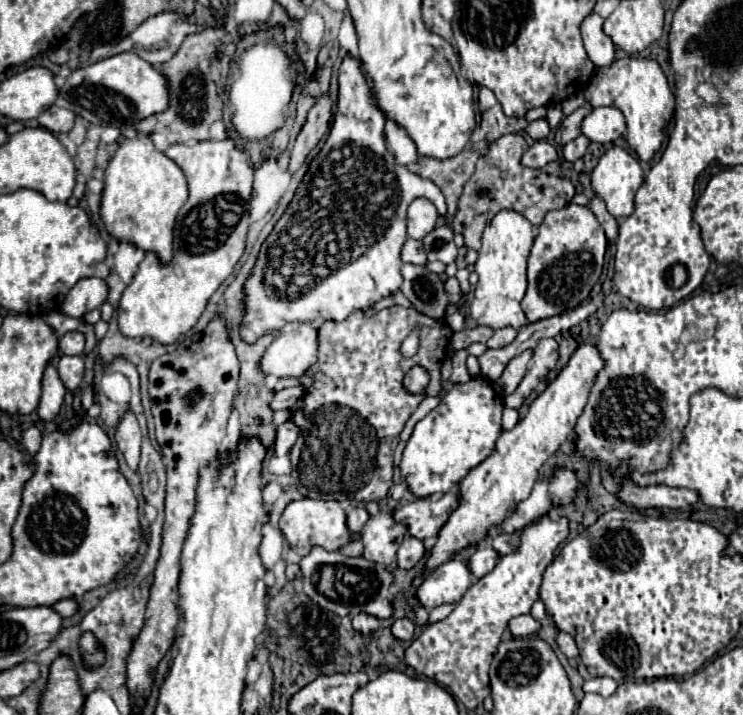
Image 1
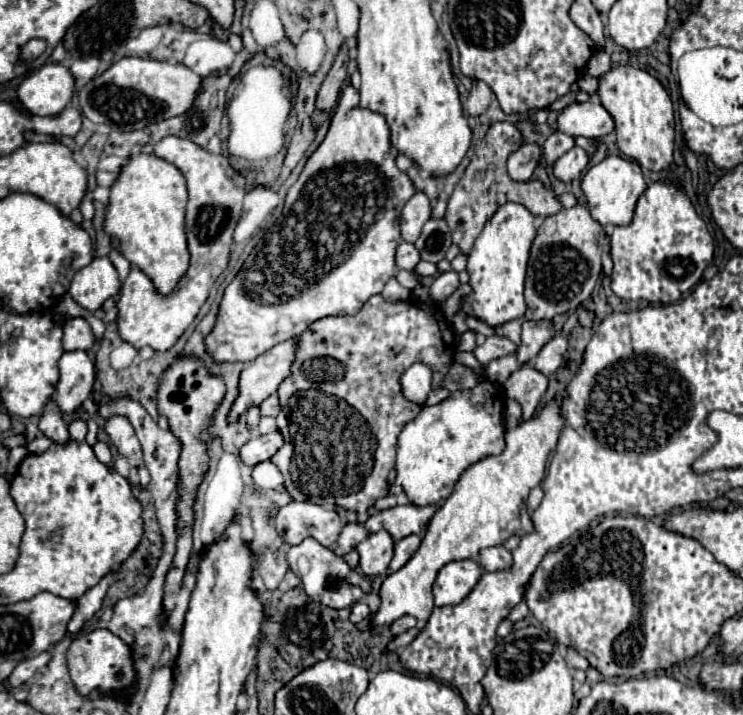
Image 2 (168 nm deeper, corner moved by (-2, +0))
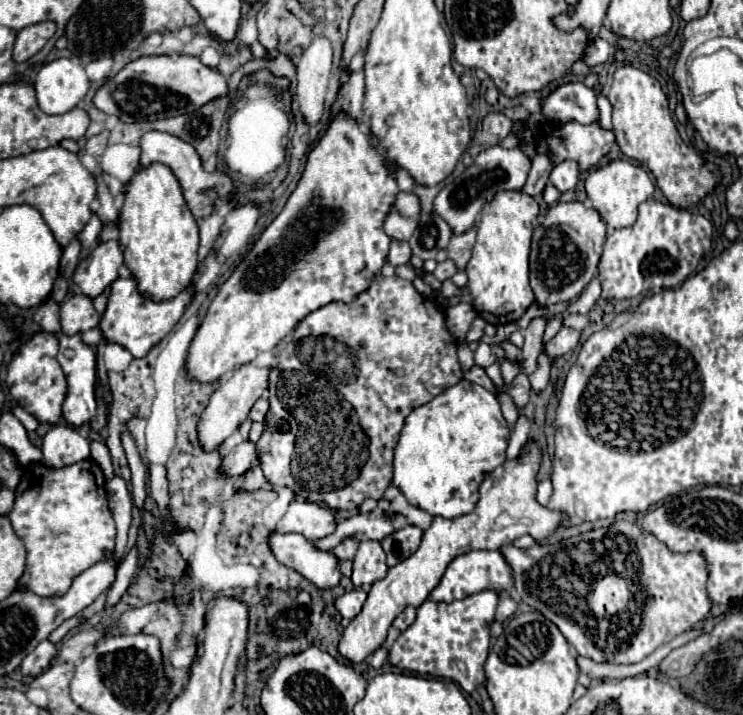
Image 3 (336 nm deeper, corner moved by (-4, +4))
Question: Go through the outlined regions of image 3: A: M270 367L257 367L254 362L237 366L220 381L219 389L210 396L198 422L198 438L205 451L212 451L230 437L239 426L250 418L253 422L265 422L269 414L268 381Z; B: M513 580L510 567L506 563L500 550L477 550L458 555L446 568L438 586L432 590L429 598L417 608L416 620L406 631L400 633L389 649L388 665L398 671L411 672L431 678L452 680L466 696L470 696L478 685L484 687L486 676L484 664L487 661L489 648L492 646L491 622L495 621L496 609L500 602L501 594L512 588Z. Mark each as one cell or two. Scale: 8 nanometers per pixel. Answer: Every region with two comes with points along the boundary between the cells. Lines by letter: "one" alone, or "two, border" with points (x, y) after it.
A: two, border (266, 395), (263, 395), (251, 407), (248, 414), (249, 417)
B: two, border (501, 593), (497, 589), (485, 589), (450, 602), (431, 600), (429, 597)

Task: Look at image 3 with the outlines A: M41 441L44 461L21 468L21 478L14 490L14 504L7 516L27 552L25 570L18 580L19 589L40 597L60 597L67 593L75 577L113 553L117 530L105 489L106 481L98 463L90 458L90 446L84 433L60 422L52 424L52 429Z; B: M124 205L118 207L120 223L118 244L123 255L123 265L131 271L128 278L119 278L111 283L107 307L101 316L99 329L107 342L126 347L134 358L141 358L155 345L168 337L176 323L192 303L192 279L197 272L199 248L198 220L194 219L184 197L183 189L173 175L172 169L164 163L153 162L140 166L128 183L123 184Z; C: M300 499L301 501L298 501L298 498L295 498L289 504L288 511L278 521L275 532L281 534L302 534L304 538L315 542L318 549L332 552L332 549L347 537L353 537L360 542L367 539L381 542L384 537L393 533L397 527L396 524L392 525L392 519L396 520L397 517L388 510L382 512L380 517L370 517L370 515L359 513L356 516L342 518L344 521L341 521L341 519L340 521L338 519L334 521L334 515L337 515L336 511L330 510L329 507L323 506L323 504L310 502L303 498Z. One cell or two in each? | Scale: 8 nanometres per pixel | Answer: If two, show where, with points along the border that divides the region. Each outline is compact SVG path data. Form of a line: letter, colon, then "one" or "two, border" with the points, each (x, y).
A: two, border (89, 458), (58, 467), (47, 466), (42, 462)
B: two, border (131, 276), (136, 280), (137, 288), (145, 296), (154, 300), (170, 298), (190, 285)
C: two, border (338, 521), (331, 533), (315, 542)

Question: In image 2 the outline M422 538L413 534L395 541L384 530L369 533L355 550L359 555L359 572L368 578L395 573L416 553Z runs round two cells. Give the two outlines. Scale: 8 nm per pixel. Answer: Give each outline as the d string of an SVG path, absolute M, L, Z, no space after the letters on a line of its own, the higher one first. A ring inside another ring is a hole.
M384 530L369 533L355 550L359 555L359 572L368 578L388 573L394 556L394 542L395 539Z
M413 534L394 542L394 556L392 556L392 560L390 560L388 573L395 573L408 563L408 560L411 559L412 555L414 555L418 547L420 547L422 538L423 536L421 535Z

